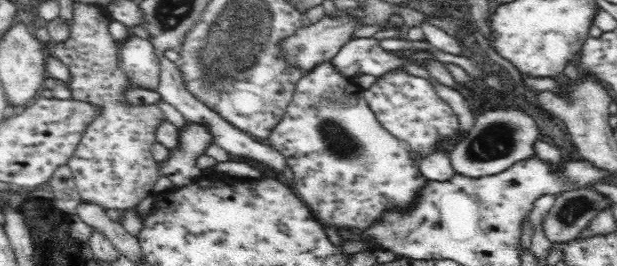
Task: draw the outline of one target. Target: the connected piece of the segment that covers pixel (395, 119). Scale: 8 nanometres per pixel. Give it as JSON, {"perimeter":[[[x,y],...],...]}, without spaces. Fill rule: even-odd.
{"perimeter":[[[381,75],[383,79],[375,83],[371,89],[363,91],[363,97],[375,112],[380,124],[397,139],[409,143],[411,152],[419,152],[419,156],[427,157],[436,151],[439,138],[453,138],[461,134],[461,122],[455,110],[447,101],[437,95],[432,83],[423,77],[413,75]]]}

